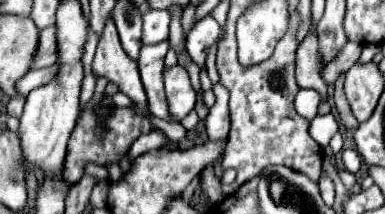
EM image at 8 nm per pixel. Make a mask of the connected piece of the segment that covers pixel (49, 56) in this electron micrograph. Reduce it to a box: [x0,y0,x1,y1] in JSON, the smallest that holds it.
[34,27,58,69]

